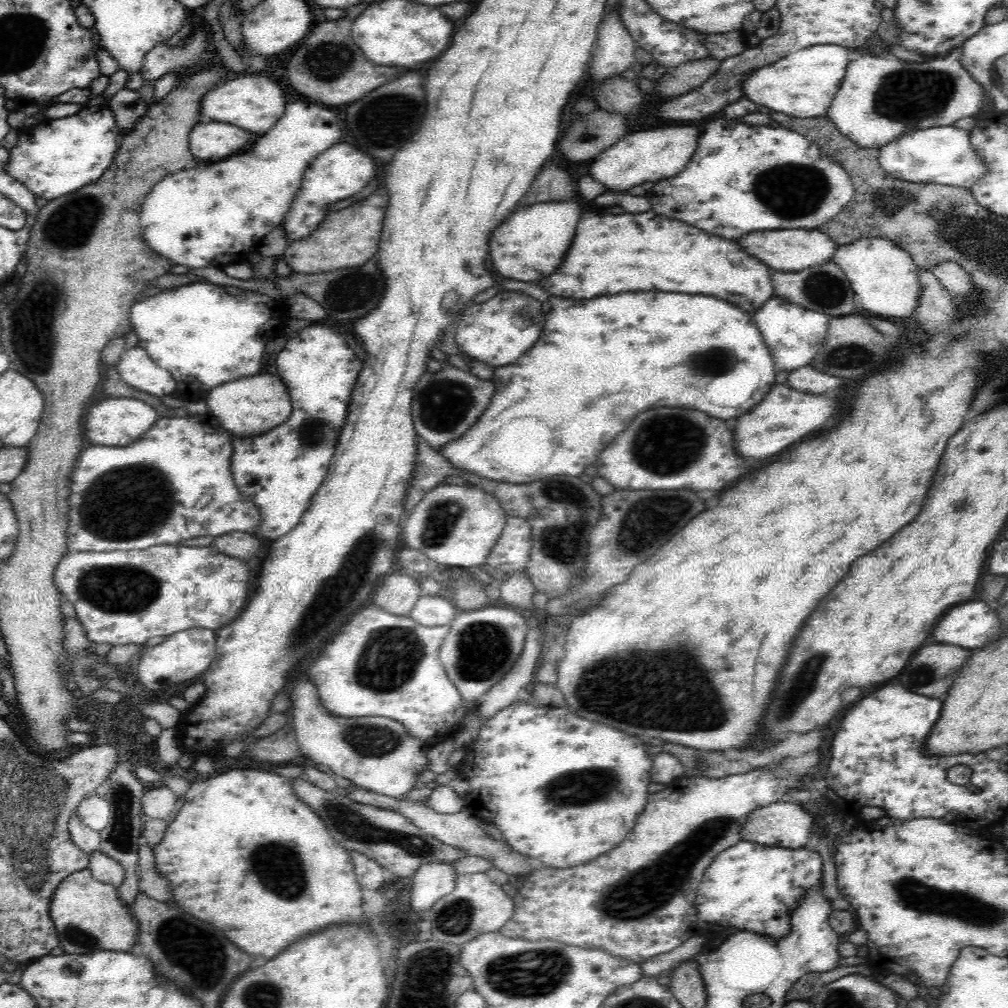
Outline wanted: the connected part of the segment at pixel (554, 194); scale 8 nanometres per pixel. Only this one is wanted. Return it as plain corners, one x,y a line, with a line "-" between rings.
544,162
540,172
534,176
530,192
522,198
524,204
518,206
532,206
540,202
564,202
576,194
574,182
568,172
556,168
550,162

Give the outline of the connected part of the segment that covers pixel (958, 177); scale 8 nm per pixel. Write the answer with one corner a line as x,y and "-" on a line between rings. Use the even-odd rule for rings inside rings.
954,125
912,130
900,138
894,138
879,149
879,163
894,178
906,182
935,183
967,189
986,174
986,165
976,155
968,131

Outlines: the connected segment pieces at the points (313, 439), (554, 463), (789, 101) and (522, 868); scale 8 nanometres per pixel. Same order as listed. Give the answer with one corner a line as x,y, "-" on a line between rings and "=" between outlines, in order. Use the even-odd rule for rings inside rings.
321,322
301,330
300,336
288,340
276,358
278,372
292,396
292,414
286,422
262,436
234,438
234,482
260,508
261,525
256,536
276,540
288,534
322,484
346,420
352,388
363,365
352,349
346,339
=
642,292
642,294
618,294
618,296
604,296
604,298
594,298
594,300
568,300
568,298
550,296
548,298
552,304
550,314
546,316
546,326
542,330
540,340
534,344
532,350
528,350
516,364
512,366
493,367
492,382
496,386
496,394
492,398
492,404
482,412
482,416
476,420
468,432
464,432
464,436
450,441
438,451
446,461
450,461
452,467
462,469
466,473
475,474
478,477
500,481
510,484
524,484
537,481
549,476
568,475
580,476
584,473
587,466
595,464
598,456
605,450
606,446
614,440
614,436
618,436
622,430
626,430
626,426
630,426
630,422
640,414
646,412
648,408
658,408
658,406
686,406
686,408
694,408
700,412
706,412
714,418
740,418
744,414
748,414
748,410
752,410
776,384
776,376
774,376
774,362
770,358
768,348
764,346
764,340
758,332
758,326
754,324
754,320
750,318
750,314
738,310
736,306
722,302
718,298
708,298
708,296
692,296
692,294
666,294
666,292
-
736,366
740,366
742,376
750,374
750,394
748,390
734,390
734,392
742,392
742,404
740,406
730,406
730,402
724,404
724,398
728,394
720,396
720,404
712,404
710,396
706,396
708,386
712,384
714,378
718,376
726,376
728,372
732,372
=
818,45
788,54
786,58
756,70
744,78
744,96
758,106
766,106
772,112
790,114
796,118
816,118
827,115
832,100
846,74
848,50
840,45
=
362,788
352,790
352,792
350,792
350,798
352,798
354,802
362,802
362,804
370,804
370,806
382,806
382,808
386,808
386,810
396,810
433,838
438,839
444,844
463,850
464,854
479,856
480,858
486,858
488,861
492,861
492,865
494,865
493,868
508,874
508,876
524,875
533,870
532,866
528,864
526,855
516,852
505,841
498,841
488,836
488,834
485,834
482,828
480,828
480,822
473,811
469,811
468,809
457,814
438,814
430,808
426,801
411,802
410,800
402,798
400,800
404,800
404,802
398,802
396,798
386,798
386,796
382,796
382,794
372,794
372,792
366,792
366,790
362,790

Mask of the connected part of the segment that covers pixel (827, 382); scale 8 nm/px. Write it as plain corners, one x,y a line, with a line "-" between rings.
804,366
800,370
794,370
790,376
788,376
788,384
796,390
802,390
802,392
810,392
810,394
824,394
828,390
834,390
834,388
840,388
844,384
842,378
836,378
836,376
828,376
828,374
822,374
820,370
812,368
812,366

